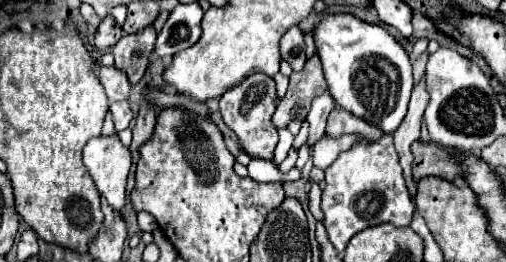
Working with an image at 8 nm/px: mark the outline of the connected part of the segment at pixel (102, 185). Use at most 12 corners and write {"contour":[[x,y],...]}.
{"contour":[[115,136],[83,148],[99,194],[125,208],[131,154]]}

